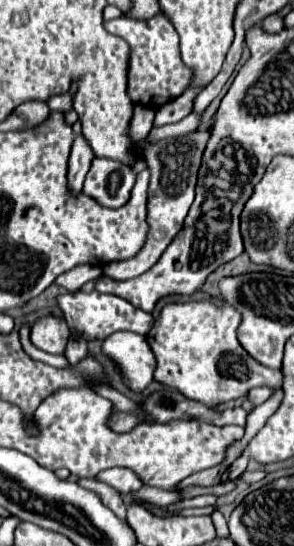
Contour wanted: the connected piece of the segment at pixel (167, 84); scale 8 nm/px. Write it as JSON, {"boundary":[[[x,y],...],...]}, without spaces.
{"boundary":[[[124,16],[116,20],[106,20],[104,28],[110,34],[124,38],[130,44],[130,98],[132,102],[142,102],[142,106],[158,108],[174,98],[178,98],[190,84],[190,70],[180,60],[178,32],[164,18],[150,18],[150,22],[130,22]]]}

